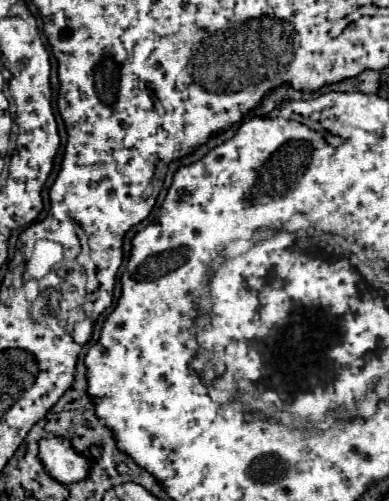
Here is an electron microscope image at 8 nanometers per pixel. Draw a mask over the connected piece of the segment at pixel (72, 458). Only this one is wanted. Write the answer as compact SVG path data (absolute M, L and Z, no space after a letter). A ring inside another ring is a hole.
M48 438L40 442L40 460L46 470L58 482L78 482L86 478L90 470L90 460L84 454L76 454L72 446L66 446L62 438Z

